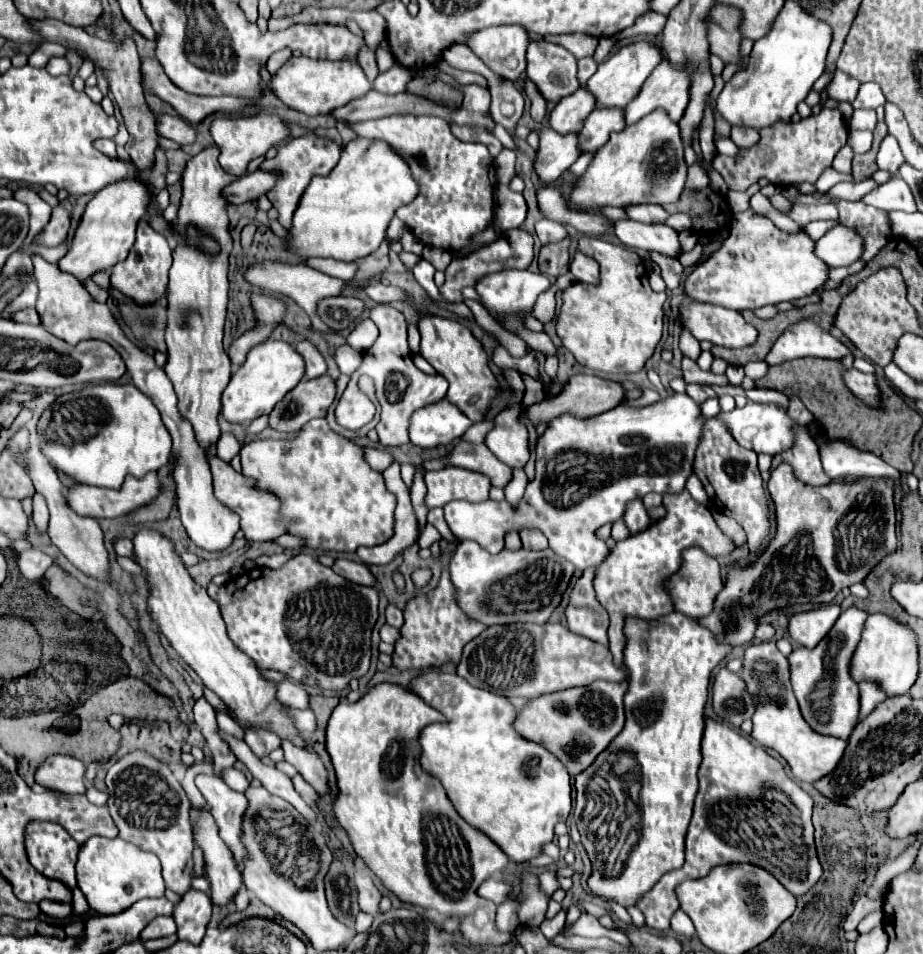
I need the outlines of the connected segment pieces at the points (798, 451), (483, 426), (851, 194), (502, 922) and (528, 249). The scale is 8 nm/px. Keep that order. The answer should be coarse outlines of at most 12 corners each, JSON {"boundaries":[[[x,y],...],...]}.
{"boundaries":[[[804,429],[788,453],[772,461],[794,467],[796,477],[808,485],[826,485],[830,477],[820,465],[816,443]],[[492,421],[474,423],[466,433],[464,441],[484,443],[492,431]],[[872,179],[860,183],[838,183],[824,193],[832,199],[858,201],[870,193]],[[517,900],[497,907],[496,927],[515,931]],[[510,229],[446,269],[440,295],[464,301],[462,289],[504,269],[526,269],[534,241]]]}

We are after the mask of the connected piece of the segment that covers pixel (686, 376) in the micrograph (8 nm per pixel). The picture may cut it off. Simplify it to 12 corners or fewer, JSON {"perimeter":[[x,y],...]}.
{"perimeter":[[683,357],[681,369],[687,384],[729,384],[725,374],[699,369],[696,361]]}

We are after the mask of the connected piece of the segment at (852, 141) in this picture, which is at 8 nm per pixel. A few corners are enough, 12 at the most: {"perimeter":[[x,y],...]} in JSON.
{"perimeter":[[850,131],[848,145],[854,153],[872,147],[872,133]]}

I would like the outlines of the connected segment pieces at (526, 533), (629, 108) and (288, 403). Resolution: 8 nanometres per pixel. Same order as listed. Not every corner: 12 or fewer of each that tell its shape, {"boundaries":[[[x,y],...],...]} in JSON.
{"boundaries":[[[520,529],[524,549],[540,551],[548,547],[538,529]],[[662,61],[626,105],[634,125],[662,107],[680,121],[690,101],[688,65]],[[330,375],[300,381],[270,413],[270,427],[300,431],[326,417]]]}

